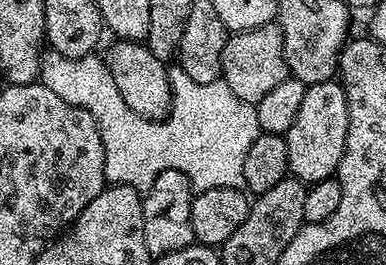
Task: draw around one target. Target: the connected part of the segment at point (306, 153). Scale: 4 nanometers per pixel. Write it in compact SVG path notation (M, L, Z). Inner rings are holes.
M329 79L307 86L300 113L285 133L288 145L289 174L304 184L324 181L337 176L348 141L348 97L344 97L341 82Z

